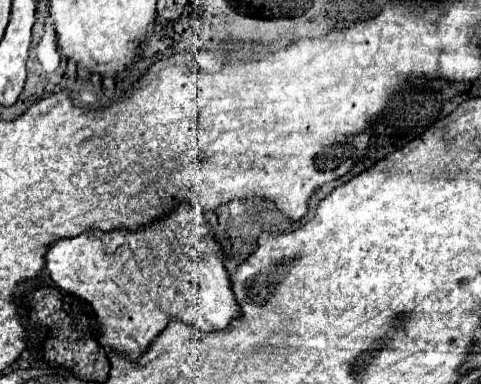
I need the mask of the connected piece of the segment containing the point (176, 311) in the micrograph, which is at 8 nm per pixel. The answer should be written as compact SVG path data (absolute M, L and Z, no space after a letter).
M181 203L169 217L139 231L87 231L73 239L61 239L47 251L47 269L61 291L79 297L95 311L101 329L101 343L137 363L153 339L175 319L191 325L193 329L221 331L233 319L241 317L229 273L223 265L221 247L210 236L203 215L201 227L197 221L199 213L195 213L189 203Z

